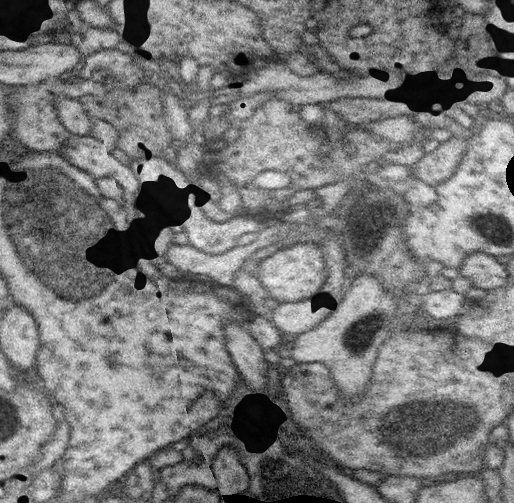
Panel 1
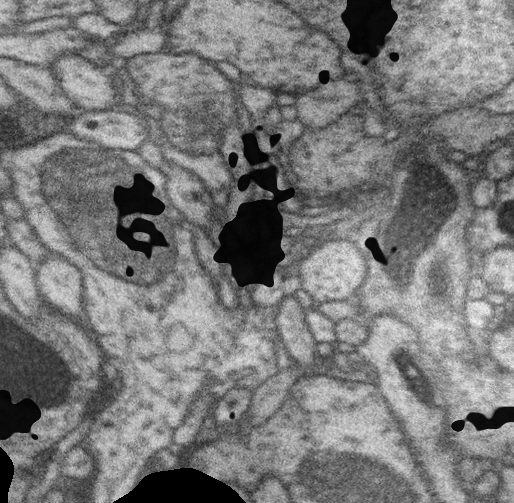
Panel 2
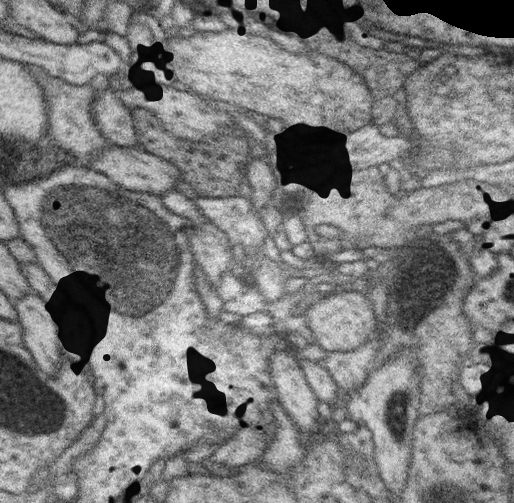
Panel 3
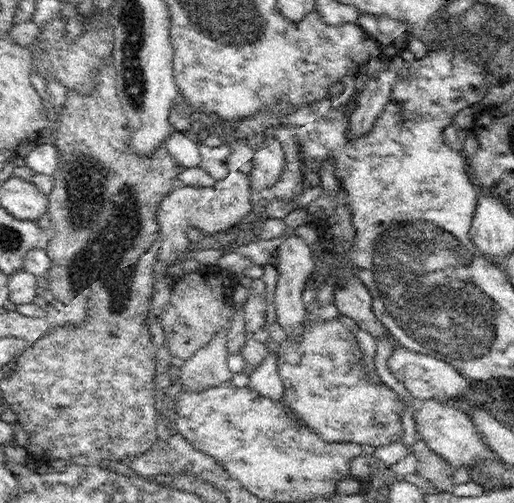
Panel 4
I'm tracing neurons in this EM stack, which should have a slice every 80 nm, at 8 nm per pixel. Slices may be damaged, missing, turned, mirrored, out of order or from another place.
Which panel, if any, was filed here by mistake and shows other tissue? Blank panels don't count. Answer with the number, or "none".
none

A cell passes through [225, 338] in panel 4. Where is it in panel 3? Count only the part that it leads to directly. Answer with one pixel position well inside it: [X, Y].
[364, 147]

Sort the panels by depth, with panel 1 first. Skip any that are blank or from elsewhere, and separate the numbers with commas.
1, 3, 2, 4

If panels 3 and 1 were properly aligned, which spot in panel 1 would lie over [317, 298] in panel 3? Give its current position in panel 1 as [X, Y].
[264, 253]

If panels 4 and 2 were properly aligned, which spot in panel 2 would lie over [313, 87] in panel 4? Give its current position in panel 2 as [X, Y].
[239, 422]

